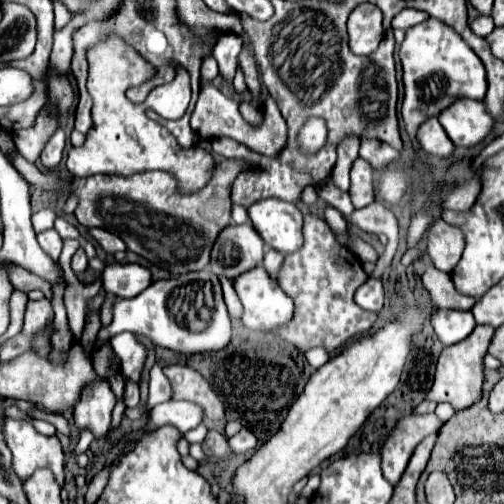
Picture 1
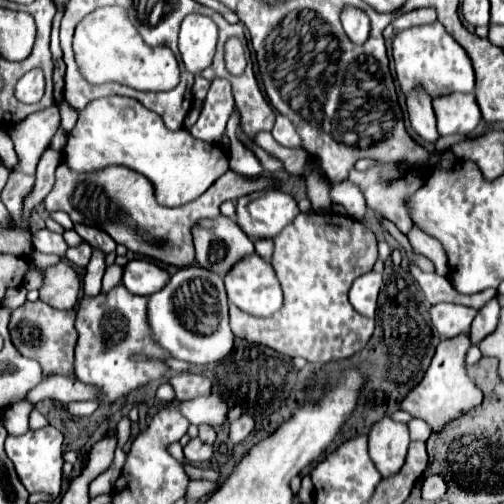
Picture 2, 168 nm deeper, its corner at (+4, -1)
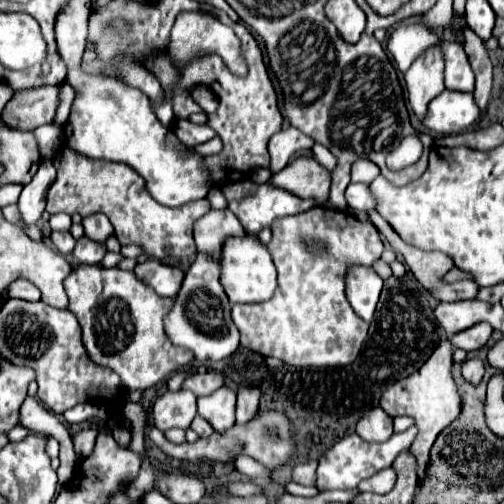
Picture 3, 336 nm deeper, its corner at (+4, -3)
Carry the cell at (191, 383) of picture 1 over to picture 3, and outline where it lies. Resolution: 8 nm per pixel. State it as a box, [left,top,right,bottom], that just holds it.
[183,372,223,396]

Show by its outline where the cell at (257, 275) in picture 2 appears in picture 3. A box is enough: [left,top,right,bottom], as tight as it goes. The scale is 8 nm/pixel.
[221,234,277,304]

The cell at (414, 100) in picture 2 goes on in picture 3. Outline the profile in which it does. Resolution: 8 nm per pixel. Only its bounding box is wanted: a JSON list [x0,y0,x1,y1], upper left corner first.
[405,46,443,120]

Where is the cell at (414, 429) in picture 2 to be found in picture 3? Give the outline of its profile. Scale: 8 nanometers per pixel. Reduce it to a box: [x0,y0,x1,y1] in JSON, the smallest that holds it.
[317,428,417,490]

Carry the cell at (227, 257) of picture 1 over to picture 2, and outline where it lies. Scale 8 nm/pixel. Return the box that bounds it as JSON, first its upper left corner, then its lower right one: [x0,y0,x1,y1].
[193,216,255,276]

